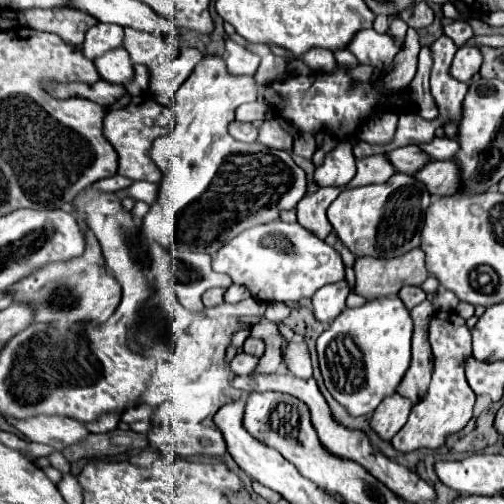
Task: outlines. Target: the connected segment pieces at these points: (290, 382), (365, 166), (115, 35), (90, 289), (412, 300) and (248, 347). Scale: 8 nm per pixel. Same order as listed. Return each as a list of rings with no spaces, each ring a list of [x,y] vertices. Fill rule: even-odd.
[[[253,373],[253,375],[245,375],[245,377],[235,377],[235,379],[231,381],[231,385],[233,385],[235,389],[243,389],[243,391],[247,391],[247,393],[253,393],[253,391],[281,391],[281,393],[289,393],[289,395],[297,397],[299,401],[303,401],[303,403],[309,407],[309,411],[311,411],[311,423],[313,423],[313,427],[315,427],[315,431],[317,431],[321,443],[323,443],[331,453],[361,463],[371,475],[375,475],[381,483],[385,483],[397,497],[401,497],[401,499],[407,501],[407,503],[419,503],[419,501],[423,501],[423,499],[433,499],[433,497],[435,497],[435,491],[433,491],[433,487],[431,487],[429,483],[425,483],[425,481],[423,481],[417,473],[413,473],[411,469],[407,469],[407,467],[403,467],[403,465],[397,465],[395,461],[391,461],[389,457],[385,457],[379,449],[375,449],[375,447],[371,445],[369,437],[367,437],[361,429],[349,429],[349,427],[337,423],[337,421],[333,419],[331,409],[329,409],[325,397],[321,395],[321,391],[319,391],[319,387],[317,387],[317,383],[315,383],[313,377],[311,377],[311,379],[299,379],[299,377],[291,375],[291,373],[285,373],[285,375],[255,375],[255,373]]]
[[[369,155],[357,161],[357,175],[347,183],[347,187],[385,183],[393,173],[393,165],[385,155]]]
[[[97,23],[93,25],[83,41],[83,55],[89,61],[95,61],[97,57],[117,49],[123,45],[123,27],[121,25],[109,25],[109,23]]]
[[[78,217],[78,223],[85,233],[85,253],[67,263],[51,263],[37,273],[25,277],[23,281],[9,287],[13,291],[15,301],[31,301],[35,305],[35,321],[51,323],[51,321],[107,321],[121,303],[121,287],[103,267],[101,245],[93,237],[91,227]]]
[[[405,285],[401,291],[399,291],[399,297],[401,301],[405,303],[407,309],[413,309],[415,305],[423,303],[427,299],[427,293],[421,289],[421,287],[413,287],[413,285]]]
[[[247,337],[245,343],[243,343],[243,351],[253,355],[253,357],[261,357],[263,351],[265,351],[265,343],[263,339],[253,339],[253,337]]]

